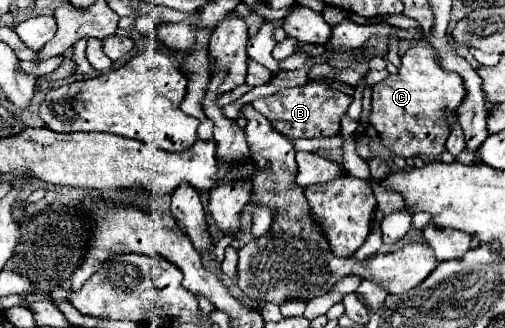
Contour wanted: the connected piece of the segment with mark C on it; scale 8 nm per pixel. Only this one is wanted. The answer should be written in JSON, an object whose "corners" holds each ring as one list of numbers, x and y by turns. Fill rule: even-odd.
{"corners":[[424,42,418,46,410,48,402,56,402,66,398,68,396,74,390,74,386,82,376,84,372,88,372,114,370,114,370,124,378,130,382,142,386,148,396,152,402,158,414,158,414,156,440,156,444,152,446,138,450,134,450,122,446,118,448,112,456,112,456,108,462,104,466,98,466,88,462,78,456,72,446,72,440,68,436,62,436,50]]}

